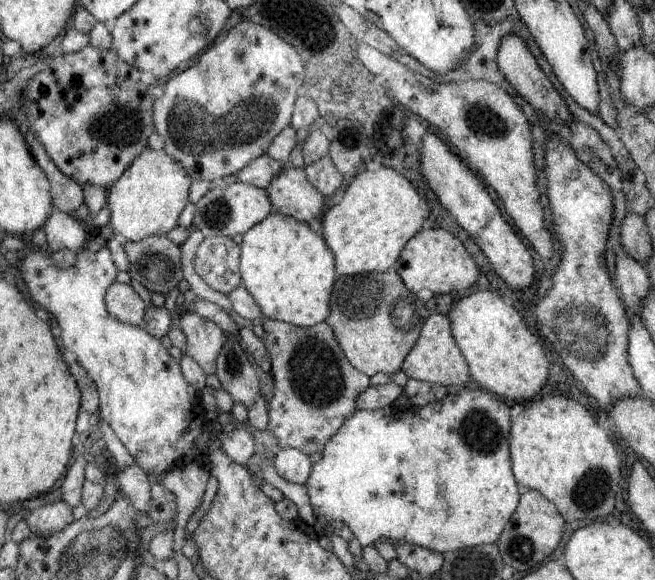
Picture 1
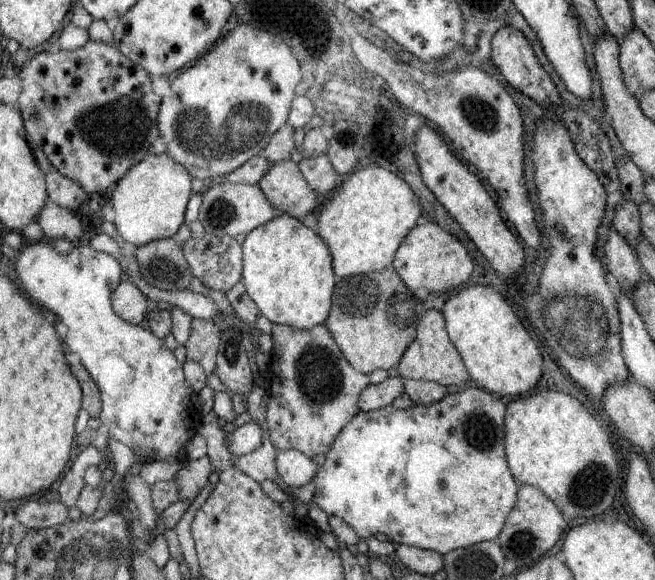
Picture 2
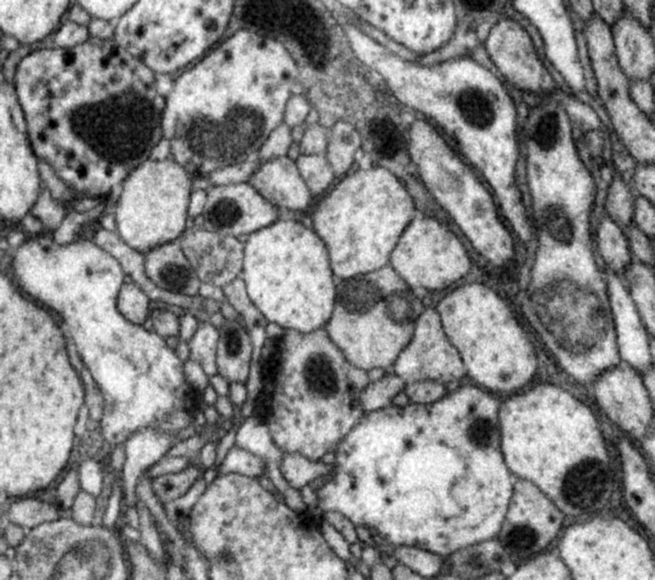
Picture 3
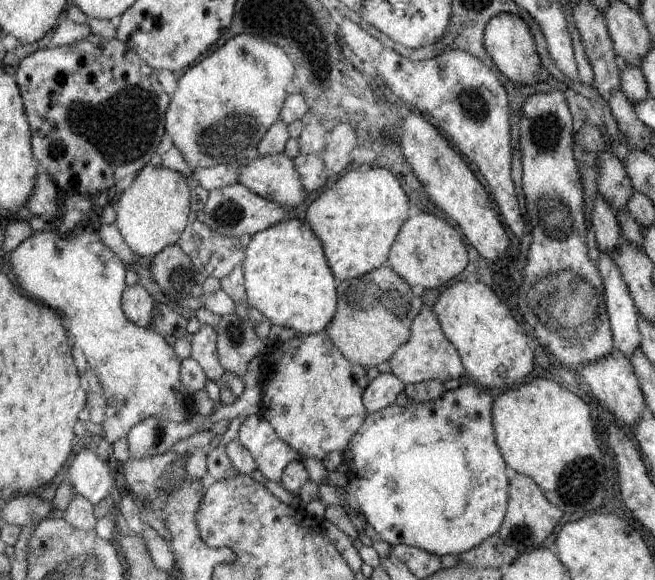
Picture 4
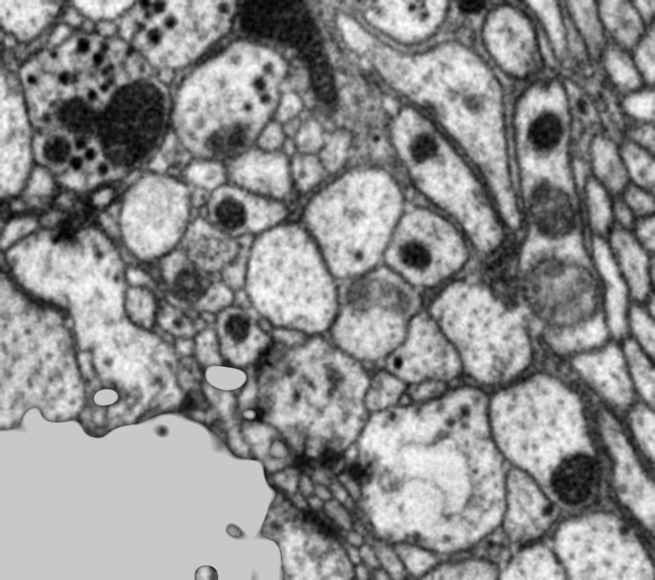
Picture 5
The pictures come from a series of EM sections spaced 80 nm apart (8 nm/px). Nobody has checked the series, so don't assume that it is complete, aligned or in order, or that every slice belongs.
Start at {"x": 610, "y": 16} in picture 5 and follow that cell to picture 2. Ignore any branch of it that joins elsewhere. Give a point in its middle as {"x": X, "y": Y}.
{"x": 641, "y": 68}

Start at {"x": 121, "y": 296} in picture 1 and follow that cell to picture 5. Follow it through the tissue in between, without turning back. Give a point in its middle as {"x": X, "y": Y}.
{"x": 142, "y": 307}

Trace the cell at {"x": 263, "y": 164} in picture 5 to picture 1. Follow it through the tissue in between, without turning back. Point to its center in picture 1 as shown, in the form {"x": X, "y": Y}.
{"x": 292, "y": 193}

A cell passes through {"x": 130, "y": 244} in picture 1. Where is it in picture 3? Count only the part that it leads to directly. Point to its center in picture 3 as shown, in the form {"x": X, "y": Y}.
{"x": 167, "y": 267}

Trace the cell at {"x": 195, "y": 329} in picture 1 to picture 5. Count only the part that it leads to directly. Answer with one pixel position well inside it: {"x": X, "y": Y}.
{"x": 207, "y": 351}

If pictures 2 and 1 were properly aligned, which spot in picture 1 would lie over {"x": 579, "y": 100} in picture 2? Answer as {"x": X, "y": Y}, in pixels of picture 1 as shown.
{"x": 579, "y": 100}

